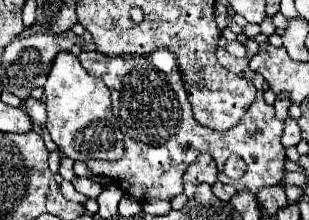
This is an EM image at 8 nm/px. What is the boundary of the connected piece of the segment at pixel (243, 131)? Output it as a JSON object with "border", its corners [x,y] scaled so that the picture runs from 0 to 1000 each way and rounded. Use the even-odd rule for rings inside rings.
{"border":[[[511,218],[492,245],[401,245],[401,255],[337,255],[324,236],[265,236],[259,282],[298,336],[337,364],[337,382],[362,418],[362,509],[388,564],[401,609],[401,718],[382,736],[337,736],[298,727],[285,764],[304,791],[337,791],[421,891],[453,918],[511,900],[511,909],[557,909],[563,891],[589,882],[589,791],[602,764],[634,727],[641,700],[673,691],[693,709],[706,745],[706,809],[725,836],[764,845],[764,864],[809,864],[835,873],[848,845],[906,836],[919,809],[919,664],[906,645],[919,555],[893,536],[887,482],[867,482],[848,445],[854,364],[828,327],[809,318],[803,264],[764,264],[738,245],[738,227],[706,218],[706,282],[725,291],[744,327],[822,373],[835,427],[816,473],[816,536],[777,545],[770,573],[751,573],[725,600],[680,591],[641,564],[621,527],[621,491],[608,464],[608,427],[595,409],[589,327],[576,309],[570,255],[537,227]],[[867,518],[867,527],[854,527]],[[764,700],[796,736],[796,782],[783,827],[751,818],[725,791],[731,727]]]}

